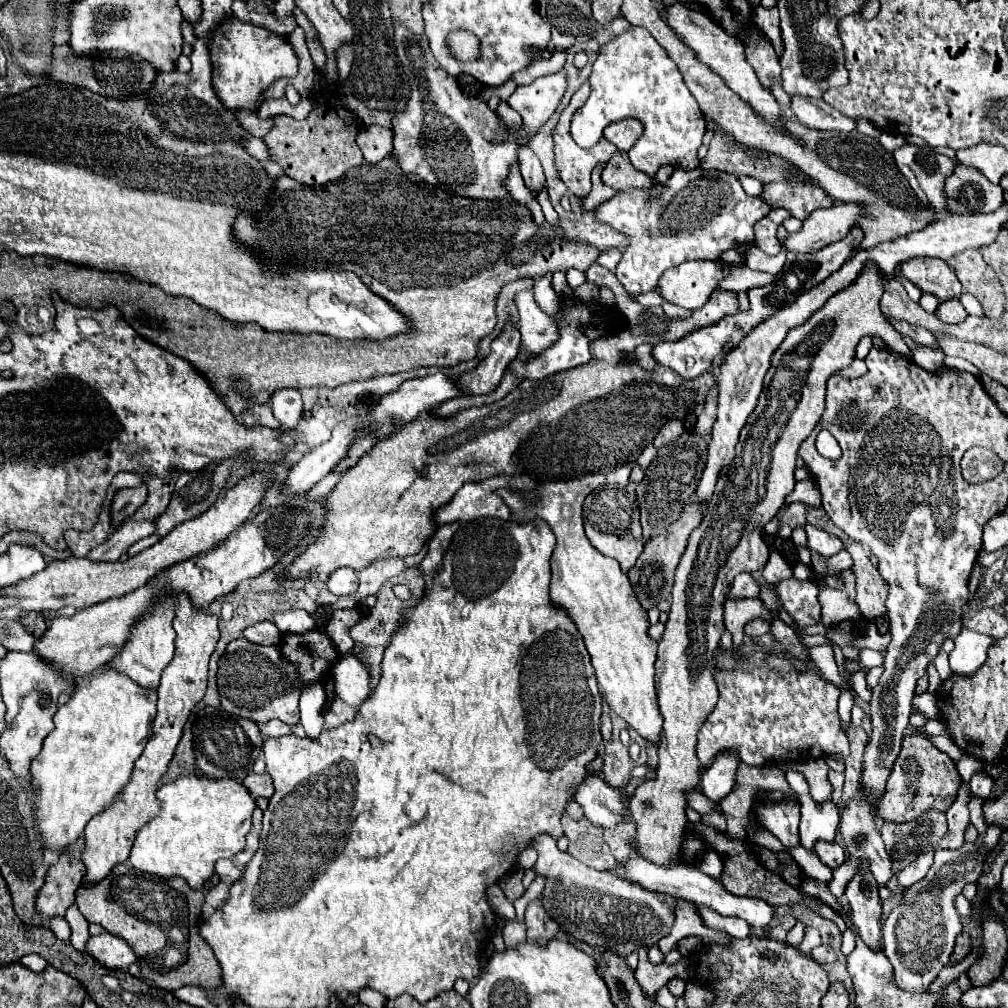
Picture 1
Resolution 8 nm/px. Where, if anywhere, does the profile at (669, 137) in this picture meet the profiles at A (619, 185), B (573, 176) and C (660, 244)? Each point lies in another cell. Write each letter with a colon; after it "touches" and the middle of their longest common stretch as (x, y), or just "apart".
A: touches (637, 168)
B: touches (572, 118)
C: touches (686, 169)

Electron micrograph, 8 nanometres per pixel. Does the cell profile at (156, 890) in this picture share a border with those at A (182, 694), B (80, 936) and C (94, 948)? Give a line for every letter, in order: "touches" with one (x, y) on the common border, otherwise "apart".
A: touches (106, 876)
B: touches (81, 912)
C: touches (124, 941)

